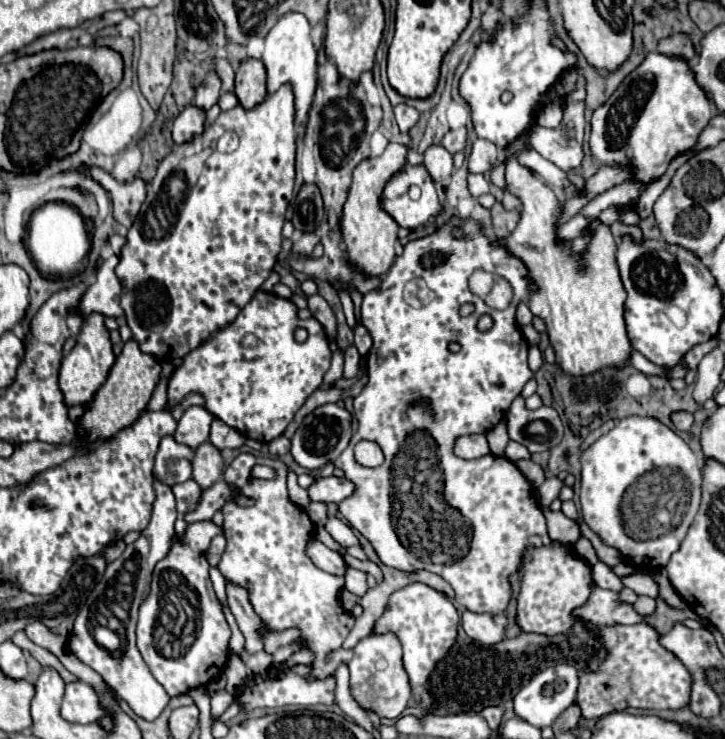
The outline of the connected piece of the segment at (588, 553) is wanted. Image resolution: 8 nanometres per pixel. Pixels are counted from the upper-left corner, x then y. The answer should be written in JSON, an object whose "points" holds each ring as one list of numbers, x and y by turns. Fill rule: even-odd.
{"points":[[580,537,580,539,576,541,574,549,576,549,576,553,578,553,582,559,586,559,590,565,594,565,594,563,598,561,598,557,596,557,596,549,592,547,592,543,590,543,586,537]]}

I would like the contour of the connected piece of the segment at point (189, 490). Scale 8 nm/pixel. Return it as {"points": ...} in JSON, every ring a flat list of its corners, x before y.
{"points":[[188,479,188,481,184,481,184,483,174,485,172,491,174,491,174,495,176,495,176,503,178,503,178,511,180,511,180,513,186,513,186,511,188,511,186,503,184,503,186,499,196,501,196,497,200,497,200,487,196,485,194,479]]}

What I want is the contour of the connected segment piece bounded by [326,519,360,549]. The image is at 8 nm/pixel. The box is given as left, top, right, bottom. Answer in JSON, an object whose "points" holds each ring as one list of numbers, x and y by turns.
{"points":[[328,519,326,531,334,537,334,541,340,543,342,549,348,549,348,547,352,547,352,545,360,545,358,539,356,539,356,535,352,533,352,529,346,527,346,525,344,525,342,521,338,521,338,519]]}

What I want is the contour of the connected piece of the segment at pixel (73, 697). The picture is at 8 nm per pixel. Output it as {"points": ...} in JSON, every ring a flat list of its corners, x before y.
{"points":[[74,681,66,685,66,693,62,699,60,715,70,723,96,723,100,719,100,699,96,697,96,691,82,683]]}

